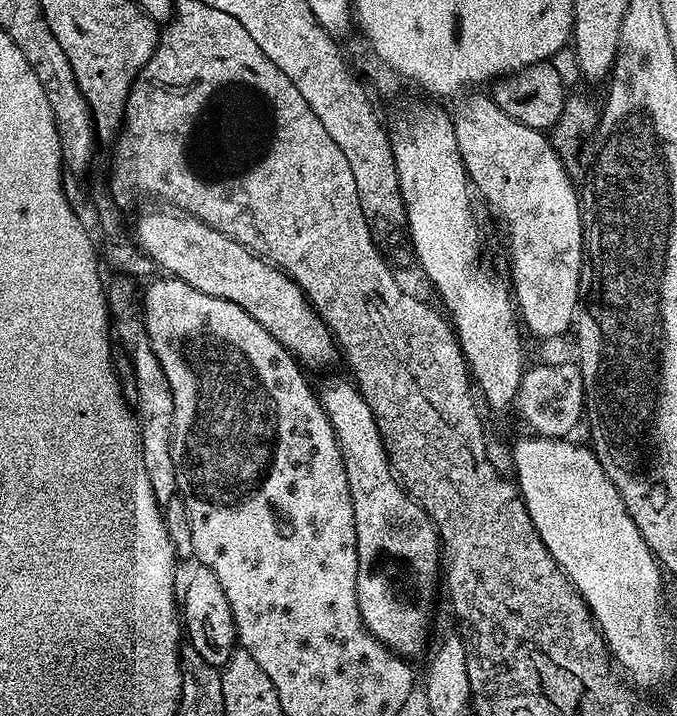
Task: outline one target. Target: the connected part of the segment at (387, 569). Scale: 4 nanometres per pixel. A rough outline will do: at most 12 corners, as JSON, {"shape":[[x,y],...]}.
{"shape":[[355,383],[318,395],[344,459],[364,627],[430,648],[440,533]]}

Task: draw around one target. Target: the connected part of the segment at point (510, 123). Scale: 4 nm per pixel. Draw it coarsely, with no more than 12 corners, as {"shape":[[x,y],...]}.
{"shape":[[491,95],[452,116],[471,187],[508,239],[536,336],[582,299],[578,188]]}

